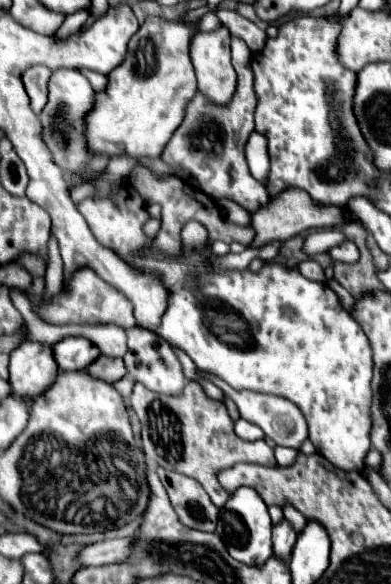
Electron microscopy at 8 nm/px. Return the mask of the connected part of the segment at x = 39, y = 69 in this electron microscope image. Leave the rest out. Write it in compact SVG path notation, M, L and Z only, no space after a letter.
M32 65L24 75L22 75L22 81L24 81L24 87L26 87L26 93L30 97L30 107L36 115L42 113L44 105L48 100L48 78L50 78L51 71L46 69L44 65Z

